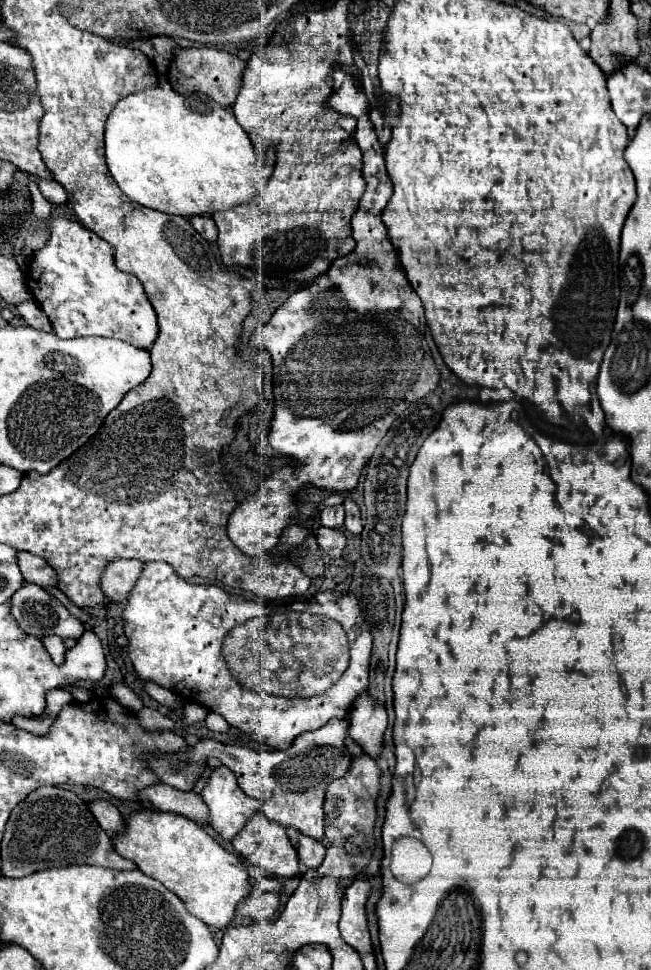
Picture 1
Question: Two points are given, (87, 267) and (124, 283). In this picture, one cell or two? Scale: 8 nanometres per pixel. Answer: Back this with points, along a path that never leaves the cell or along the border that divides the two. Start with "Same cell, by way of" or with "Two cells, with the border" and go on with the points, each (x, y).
Same cell, by way of (92, 278)

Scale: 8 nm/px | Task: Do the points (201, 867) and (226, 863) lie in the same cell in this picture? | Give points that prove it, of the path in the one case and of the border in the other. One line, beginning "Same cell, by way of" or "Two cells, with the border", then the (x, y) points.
Same cell, by way of (214, 864)

